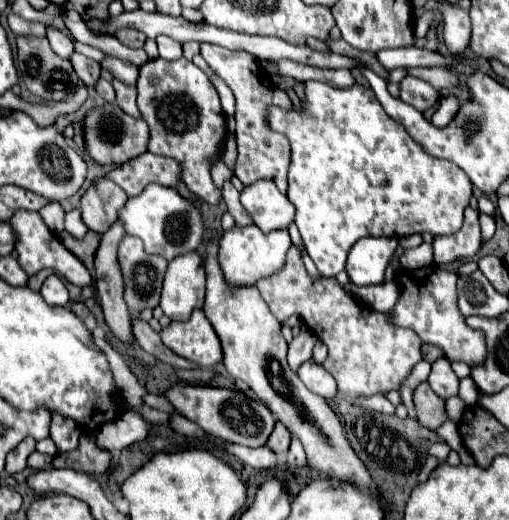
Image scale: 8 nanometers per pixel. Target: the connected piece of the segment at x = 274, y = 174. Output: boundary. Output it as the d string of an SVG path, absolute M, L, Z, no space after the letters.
M200 44L200 54L210 66L210 70L222 78L236 98L236 140L238 140L238 162L236 176L248 186L256 180L272 180L280 192L288 190L288 164L290 164L290 148L288 136L280 132L272 132L268 128L268 108L280 106L288 110L292 106L288 94L272 82L266 70L262 70L248 52L232 52L228 48L220 48L216 44Z

